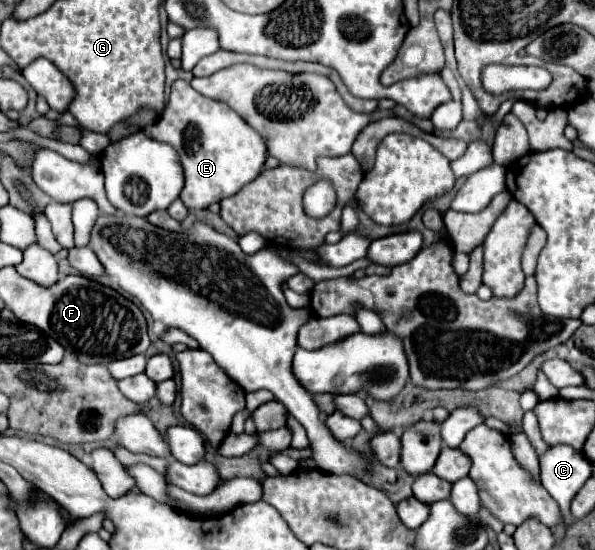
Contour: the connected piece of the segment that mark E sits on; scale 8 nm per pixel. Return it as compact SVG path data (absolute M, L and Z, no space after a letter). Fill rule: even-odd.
M176 81L172 85L166 109L142 131L150 139L168 143L176 149L184 169L180 199L188 209L208 209L210 203L238 193L246 183L258 177L266 159L262 137L226 103L198 95L188 81Z

